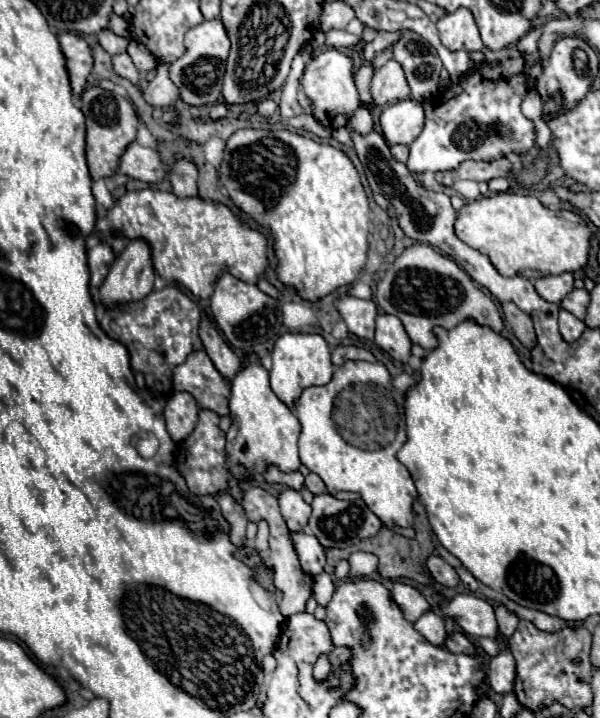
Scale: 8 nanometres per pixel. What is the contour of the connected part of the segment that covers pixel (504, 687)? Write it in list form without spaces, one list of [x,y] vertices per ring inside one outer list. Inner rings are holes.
[[[504,649],[504,657],[498,657],[498,669],[488,669],[488,687],[496,693],[512,693],[514,689],[514,657],[508,649]]]

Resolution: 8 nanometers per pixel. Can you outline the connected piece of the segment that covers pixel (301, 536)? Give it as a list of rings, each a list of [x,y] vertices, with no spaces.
[[[292,533],[292,541],[300,559],[300,565],[310,575],[318,575],[324,571],[326,565],[326,547],[320,545],[320,541],[314,535],[308,533]]]

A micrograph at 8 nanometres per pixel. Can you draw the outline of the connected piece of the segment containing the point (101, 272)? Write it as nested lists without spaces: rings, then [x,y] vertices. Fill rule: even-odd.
[[[98,243],[88,251],[88,269],[90,269],[90,287],[96,289],[102,285],[110,263],[114,261],[114,255],[106,243]]]

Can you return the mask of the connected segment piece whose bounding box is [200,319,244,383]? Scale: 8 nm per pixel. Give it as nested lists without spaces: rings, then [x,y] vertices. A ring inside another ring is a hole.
[[[202,319],[202,323],[200,323],[200,339],[202,339],[204,351],[212,359],[214,367],[230,383],[244,369],[244,361],[226,345],[220,331],[214,329],[210,325],[210,321],[206,321],[206,319]]]

